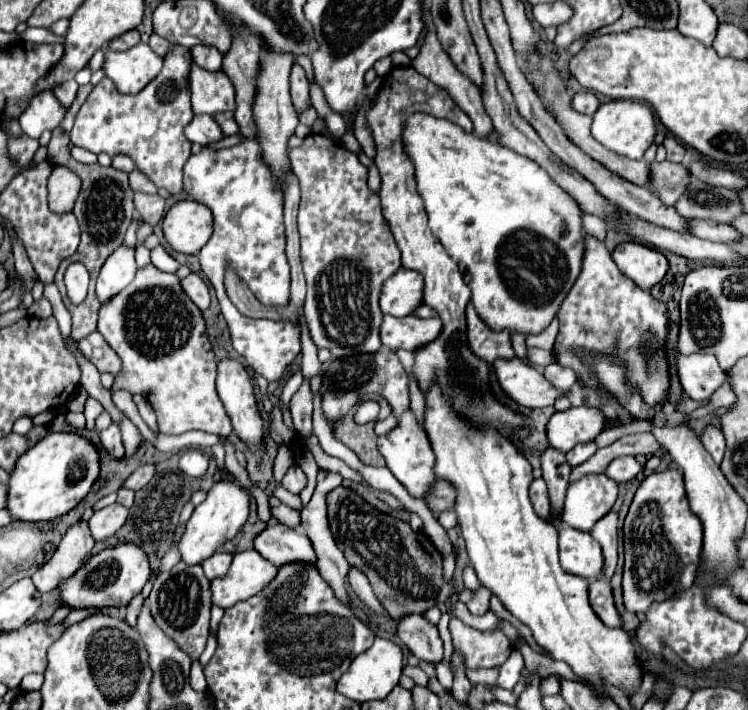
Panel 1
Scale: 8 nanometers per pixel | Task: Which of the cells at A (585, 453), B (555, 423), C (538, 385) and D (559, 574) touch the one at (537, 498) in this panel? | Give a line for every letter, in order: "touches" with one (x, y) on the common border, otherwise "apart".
A: apart
B: apart
C: apart
D: touches (532, 504)

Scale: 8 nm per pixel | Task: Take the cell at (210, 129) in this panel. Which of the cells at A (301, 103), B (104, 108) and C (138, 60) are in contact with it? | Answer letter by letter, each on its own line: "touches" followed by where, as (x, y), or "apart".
A: apart
B: touches (184, 128)
C: apart

